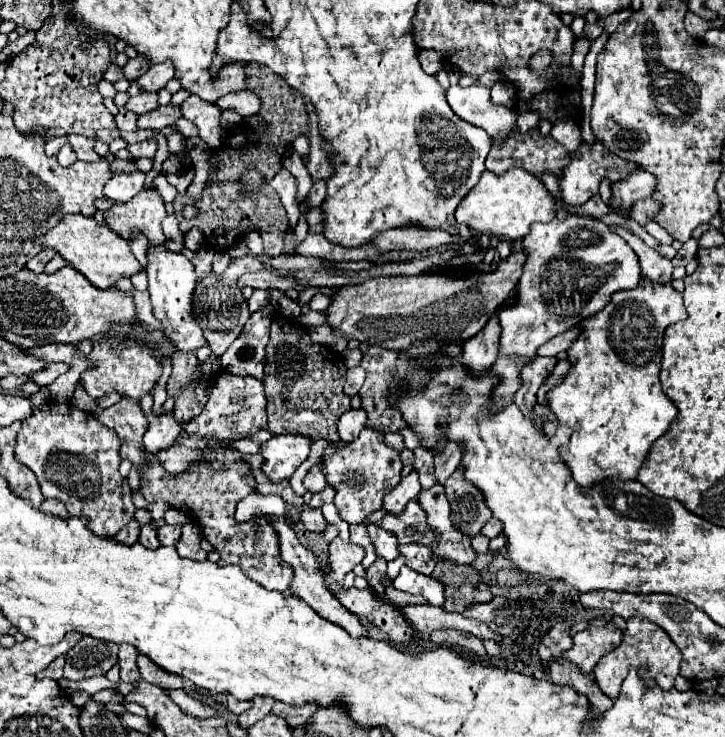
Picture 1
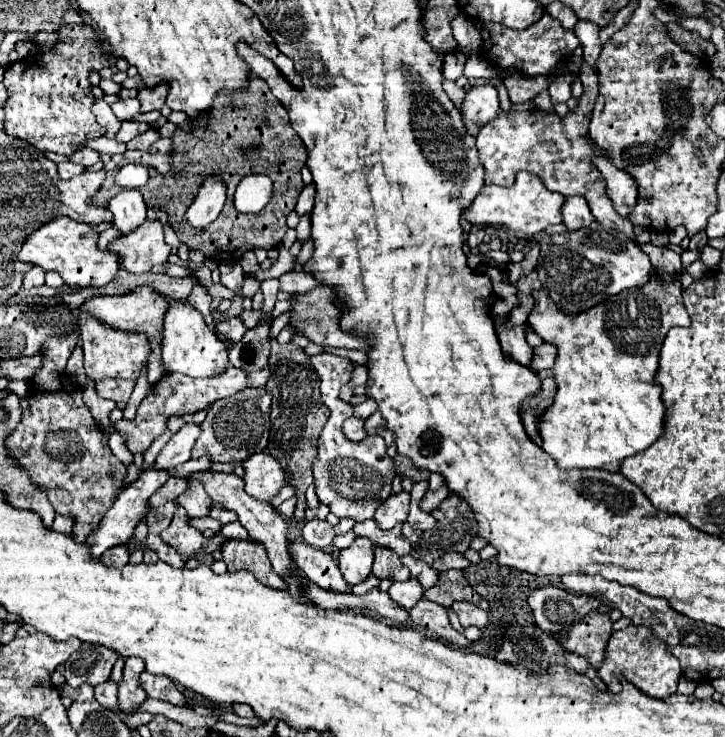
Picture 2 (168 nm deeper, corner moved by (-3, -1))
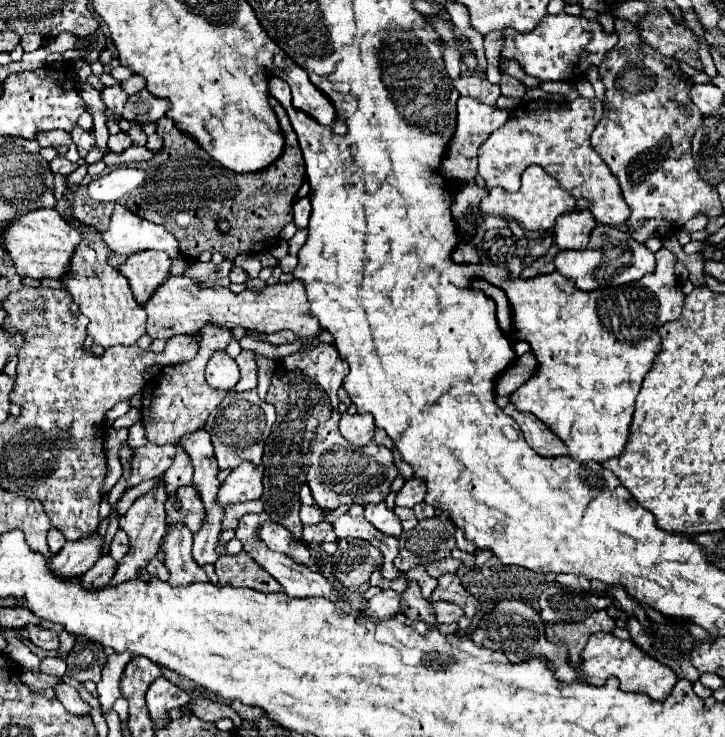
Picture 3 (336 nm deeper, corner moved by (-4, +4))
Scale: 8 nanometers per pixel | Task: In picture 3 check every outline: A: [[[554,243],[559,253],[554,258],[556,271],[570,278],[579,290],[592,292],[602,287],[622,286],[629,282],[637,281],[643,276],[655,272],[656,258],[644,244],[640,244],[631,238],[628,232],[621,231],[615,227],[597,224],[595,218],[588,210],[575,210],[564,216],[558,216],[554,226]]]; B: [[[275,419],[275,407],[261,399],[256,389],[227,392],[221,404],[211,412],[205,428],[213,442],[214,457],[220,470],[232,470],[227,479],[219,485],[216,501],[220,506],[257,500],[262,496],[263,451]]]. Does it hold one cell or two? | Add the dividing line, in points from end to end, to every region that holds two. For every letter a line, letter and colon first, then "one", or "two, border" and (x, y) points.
A: two, border (597, 224), (592, 228), (585, 248), (559, 251)
B: two, border (261, 467), (256, 467), (248, 459), (245, 459), (232, 470)

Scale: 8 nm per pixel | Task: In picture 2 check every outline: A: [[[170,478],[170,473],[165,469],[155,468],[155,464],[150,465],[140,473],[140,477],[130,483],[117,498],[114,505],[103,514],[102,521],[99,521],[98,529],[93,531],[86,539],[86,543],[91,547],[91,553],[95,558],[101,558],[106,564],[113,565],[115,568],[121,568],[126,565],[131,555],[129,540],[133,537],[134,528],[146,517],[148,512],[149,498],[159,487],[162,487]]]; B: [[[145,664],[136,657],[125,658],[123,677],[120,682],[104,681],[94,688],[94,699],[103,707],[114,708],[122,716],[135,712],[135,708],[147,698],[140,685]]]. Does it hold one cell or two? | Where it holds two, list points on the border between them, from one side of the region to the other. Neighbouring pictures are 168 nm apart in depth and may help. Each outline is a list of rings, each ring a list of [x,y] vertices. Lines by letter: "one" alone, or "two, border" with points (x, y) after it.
A: two, border (127, 543), (115, 544), (109, 547), (101, 557)
B: two, border (118, 683), (118, 707), (127, 714)

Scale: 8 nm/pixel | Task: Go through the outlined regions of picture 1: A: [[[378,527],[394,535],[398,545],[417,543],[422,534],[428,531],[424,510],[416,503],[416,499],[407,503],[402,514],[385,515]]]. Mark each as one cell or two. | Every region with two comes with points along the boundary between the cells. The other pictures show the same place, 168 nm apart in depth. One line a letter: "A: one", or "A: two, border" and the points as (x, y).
A: one

